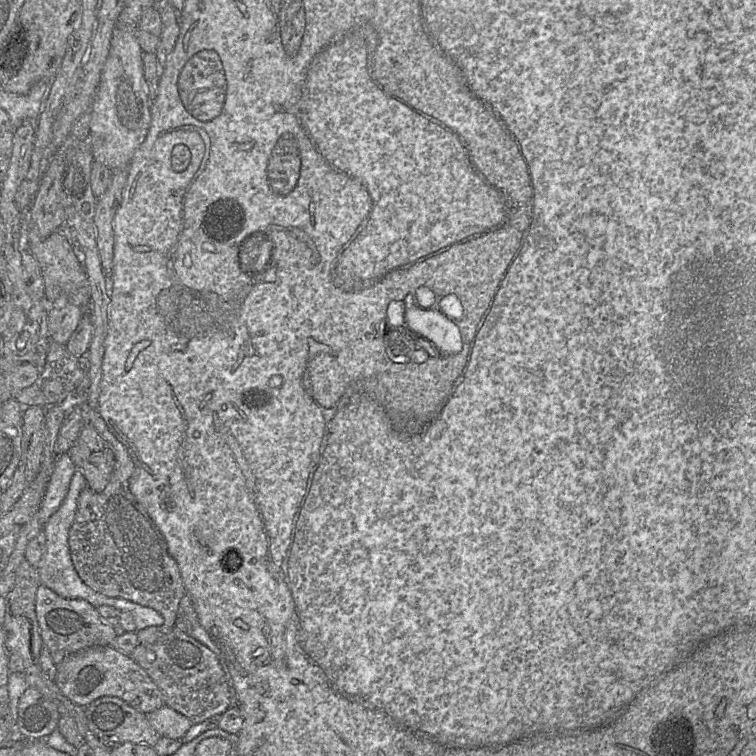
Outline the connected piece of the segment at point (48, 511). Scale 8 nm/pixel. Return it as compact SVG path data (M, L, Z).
M68 452L58 456L38 509L42 524L45 524L62 504L76 470L77 468Z

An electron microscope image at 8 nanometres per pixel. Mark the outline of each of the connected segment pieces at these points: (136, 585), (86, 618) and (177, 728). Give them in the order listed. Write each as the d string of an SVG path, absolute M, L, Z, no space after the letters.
M84 407L84 411L85 421L94 427L112 450L115 456L115 467L109 483L102 492L97 493L86 487L78 497L75 520L69 531L68 543L71 560L81 580L96 592L106 597L121 598L152 608L163 616L163 625L136 631L140 644L154 644L175 628L180 601L186 594L180 570L177 562L168 552L167 543L162 533L146 509L139 504L130 491L129 479L134 472L135 465L126 447L116 439L97 409Z
M42 584L37 589L35 610L42 641L49 649L55 665L77 651L89 647L111 646L117 637L114 627L105 622L89 602L62 598Z
M167 705L146 714L149 723L163 738L181 740L193 723Z

